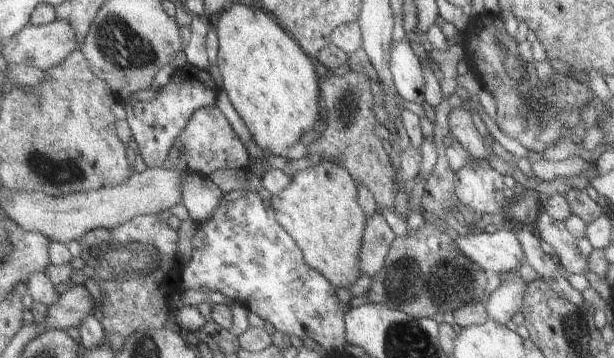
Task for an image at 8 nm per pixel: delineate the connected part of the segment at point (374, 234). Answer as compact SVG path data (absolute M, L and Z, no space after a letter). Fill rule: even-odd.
M375 212L366 222L365 233L362 235L362 246L359 250L359 272L372 278L383 269L385 260L395 241L396 235L381 214Z

